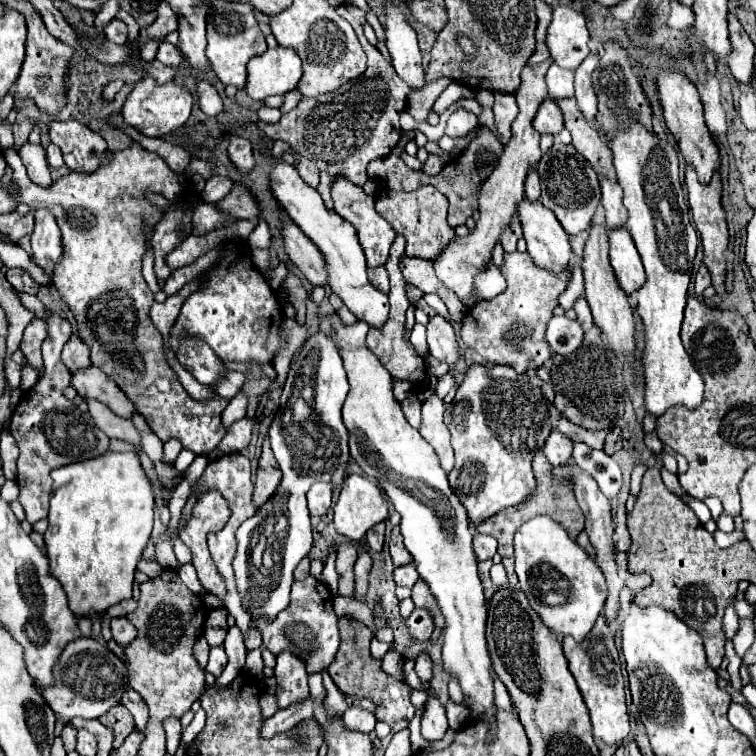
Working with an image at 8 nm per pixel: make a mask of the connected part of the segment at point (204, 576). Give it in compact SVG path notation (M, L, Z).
M208 491L208 493L202 493L200 497L198 497L198 501L194 503L194 507L192 507L192 515L190 515L190 519L182 525L182 529L180 529L180 541L190 549L190 553L192 553L192 565L194 565L194 569L196 569L196 573L198 573L198 579L200 579L200 583L204 585L204 589L210 593L210 595L214 595L214 597L218 597L218 599L224 599L224 577L220 577L220 573L216 573L216 565L212 565L212 557L210 557L210 553L208 553L208 545L206 545L206 535L208 533L218 533L220 529L224 529L224 525L228 523L228 517L230 517L230 505L228 505L228 501L224 501L224 497L220 497L220 493L216 493L216 491Z

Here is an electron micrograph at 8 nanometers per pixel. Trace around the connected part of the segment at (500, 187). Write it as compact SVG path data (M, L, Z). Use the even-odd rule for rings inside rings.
M544 61L532 69L524 67L522 69L522 83L518 87L516 95L516 103L520 107L518 117L512 123L512 137L504 147L504 153L496 165L496 169L492 171L492 175L484 181L482 189L480 189L480 199L478 199L478 209L482 209L480 219L476 221L476 227L472 233L468 233L466 237L456 237L450 241L450 245L444 249L444 253L434 261L434 269L438 279L452 289L458 299L466 305L472 307L472 291L474 291L474 277L482 271L486 271L486 267L492 263L492 251L498 245L502 231L506 227L510 227L512 217L518 215L518 203L524 199L524 181L528 177L530 169L536 169L536 165L540 163L540 133L536 133L536 129L532 127L532 119L540 107L540 103L548 97L546 91L546 83L544 83L544 75L548 71L548 67L552 65L552 61Z

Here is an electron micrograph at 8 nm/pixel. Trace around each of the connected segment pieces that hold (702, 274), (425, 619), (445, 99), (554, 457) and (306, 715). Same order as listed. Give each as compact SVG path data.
M702 265L700 267L700 271L696 273L696 279L694 279L694 289L696 289L696 295L698 297L702 297L704 295L704 289L708 289L710 285L712 285L712 279L710 279L710 273L708 273L708 269Z
M414 609L412 615L406 621L410 634L418 641L430 641L430 635L434 631L434 623L432 617L428 615L426 609Z
M452 81L452 83L448 85L448 89L438 97L438 101L434 103L432 111L438 113L438 115L442 115L452 103L456 103L458 99L468 99L468 97L474 97L474 91L472 91L470 87L464 87L464 85L458 83L458 81Z
M556 427L554 431L548 435L548 441L544 443L544 455L552 465L562 465L572 457L572 439L564 437L564 433L560 433Z
M306 697L304 701L300 701L296 705L290 705L288 709L282 709L276 715L272 715L270 719L266 719L264 727L262 727L262 733L264 733L264 737L272 737L274 733L290 731L300 721L312 719L312 717L314 717L314 701L310 697Z

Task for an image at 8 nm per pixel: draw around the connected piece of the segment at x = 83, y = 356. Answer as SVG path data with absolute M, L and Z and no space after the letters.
M72 335L66 341L66 345L62 349L62 361L70 371L78 371L78 369L90 365L90 349L78 335Z

